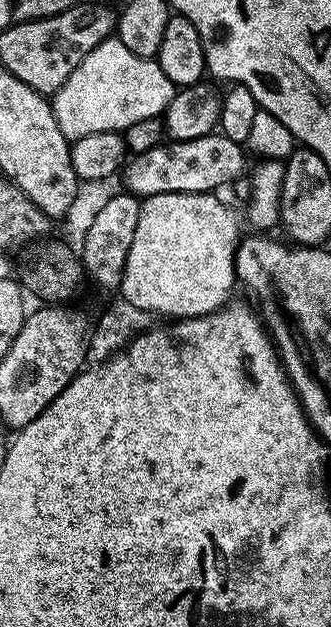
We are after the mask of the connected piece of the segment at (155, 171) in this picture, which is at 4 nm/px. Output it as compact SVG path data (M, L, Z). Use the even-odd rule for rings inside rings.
M220 131L206 133L197 139L167 141L144 153L134 154L124 164L122 188L140 199L166 193L210 193L218 190L218 185L230 186L235 177L244 176L248 168L246 156L242 144L227 139Z

